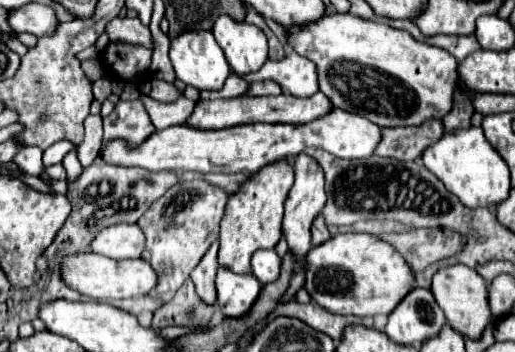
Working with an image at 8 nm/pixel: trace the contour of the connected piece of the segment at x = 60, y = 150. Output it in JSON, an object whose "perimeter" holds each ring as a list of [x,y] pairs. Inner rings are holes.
{"perimeter":[[[59,141],[49,149],[43,152],[42,161],[44,165],[54,165],[54,163],[60,163],[76,145],[70,143],[70,141]]]}

